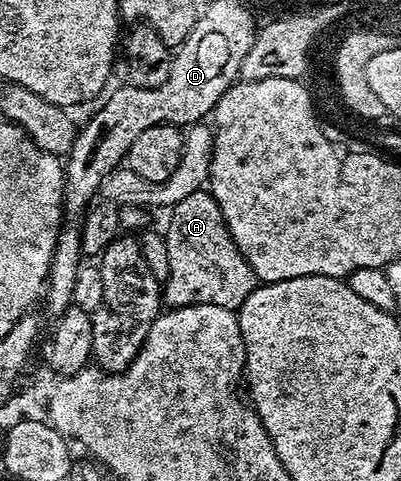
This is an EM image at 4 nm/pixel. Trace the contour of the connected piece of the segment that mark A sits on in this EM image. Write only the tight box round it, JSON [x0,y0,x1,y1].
[162,191,257,310]

